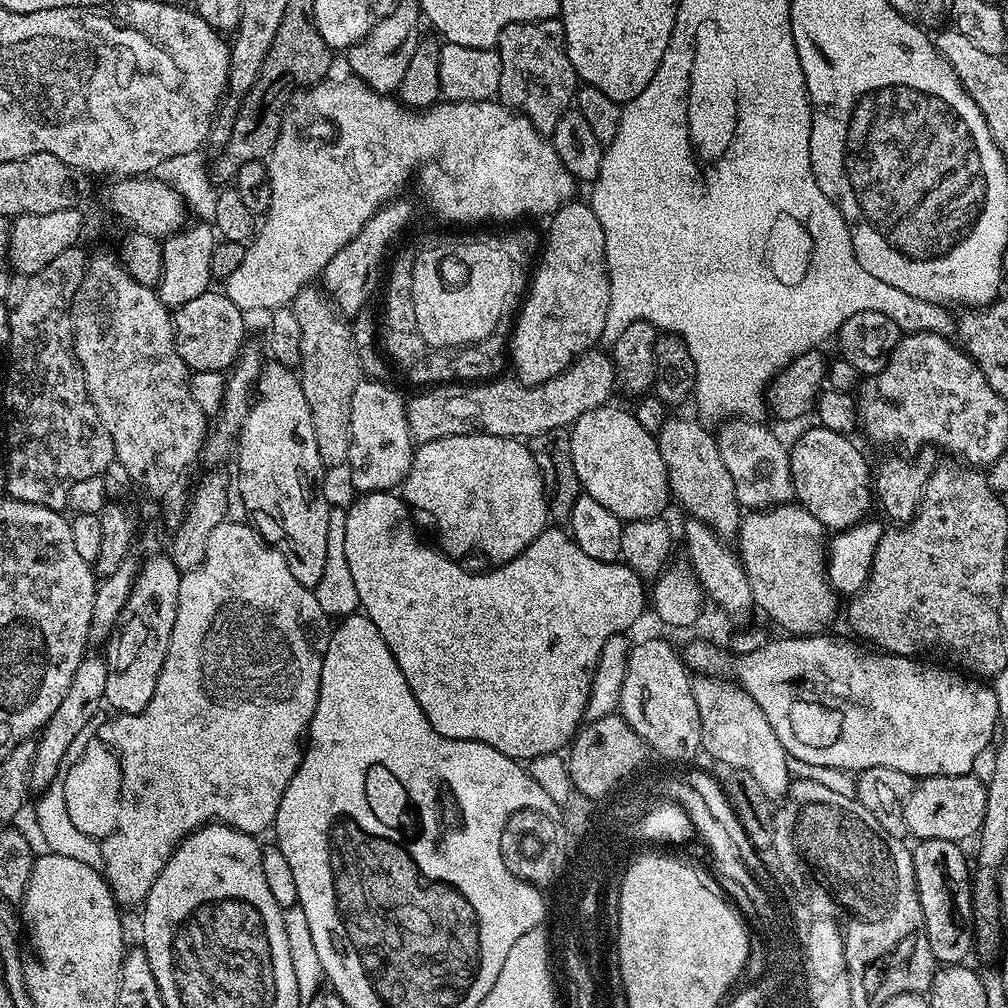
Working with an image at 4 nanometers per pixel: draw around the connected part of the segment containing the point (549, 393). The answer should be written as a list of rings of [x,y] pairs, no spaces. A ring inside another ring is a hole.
[[[593,350],[591,352],[583,352],[581,356],[577,356],[567,370],[560,376],[555,376],[549,380],[544,380],[541,384],[522,384],[515,378],[509,378],[509,380],[500,380],[501,378],[492,378],[487,382],[449,382],[446,384],[438,384],[435,386],[425,387],[417,396],[408,396],[404,409],[406,410],[406,422],[410,426],[410,434],[413,441],[417,445],[425,444],[426,442],[434,442],[438,438],[450,438],[451,436],[469,436],[475,432],[485,432],[491,436],[515,436],[517,438],[531,438],[542,434],[546,430],[554,430],[555,428],[568,428],[578,418],[582,418],[582,414],[586,414],[590,410],[595,408],[605,407],[609,403],[608,400],[612,396],[612,391],[617,391],[618,381],[616,378],[616,366],[612,362],[611,355],[607,351],[600,352],[601,350]]]

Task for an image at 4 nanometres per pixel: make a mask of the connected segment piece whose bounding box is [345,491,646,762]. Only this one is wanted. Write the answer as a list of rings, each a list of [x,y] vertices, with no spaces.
[[[395,491],[365,492],[357,495],[346,508],[345,518],[346,560],[355,589],[358,590],[359,607],[363,615],[368,616],[374,626],[378,626],[378,634],[382,634],[386,646],[390,646],[390,654],[394,654],[394,662],[398,662],[398,670],[402,670],[406,686],[410,686],[430,726],[434,726],[434,730],[438,730],[438,734],[446,738],[486,742],[486,746],[494,746],[494,750],[502,750],[502,754],[521,762],[531,762],[539,756],[551,756],[567,749],[584,720],[594,670],[598,666],[598,654],[602,654],[602,645],[606,643],[606,638],[628,630],[643,614],[644,608],[646,612],[646,584],[640,575],[626,563],[602,562],[598,558],[590,558],[590,554],[586,554],[572,541],[567,531],[559,532],[556,526],[545,528],[544,533],[533,544],[522,550],[522,554],[507,560],[505,564],[489,567],[489,572],[467,572],[460,565],[463,563],[457,562],[451,556],[445,556],[439,547],[427,548],[420,541],[421,533],[410,519],[410,509],[405,504],[403,495]]]

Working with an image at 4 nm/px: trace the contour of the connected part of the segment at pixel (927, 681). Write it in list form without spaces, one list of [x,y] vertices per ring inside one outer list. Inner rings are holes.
[[[788,634],[785,640],[769,639],[758,650],[735,657],[735,683],[762,706],[762,714],[766,714],[778,742],[793,761],[801,760],[812,768],[841,768],[851,774],[874,766],[890,766],[913,778],[967,776],[975,769],[972,767],[976,759],[987,750],[988,743],[989,748],[993,743],[1001,719],[992,686],[936,662],[893,656],[828,635]]]

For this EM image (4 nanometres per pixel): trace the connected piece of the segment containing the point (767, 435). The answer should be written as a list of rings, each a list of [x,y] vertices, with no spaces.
[[[728,418],[719,425],[720,432],[715,433],[716,445],[722,454],[722,462],[726,462],[726,470],[730,470],[730,478],[734,478],[734,494],[738,498],[741,509],[759,510],[775,508],[777,504],[787,504],[793,499],[792,475],[790,474],[790,448],[783,444],[770,429],[756,418]]]

